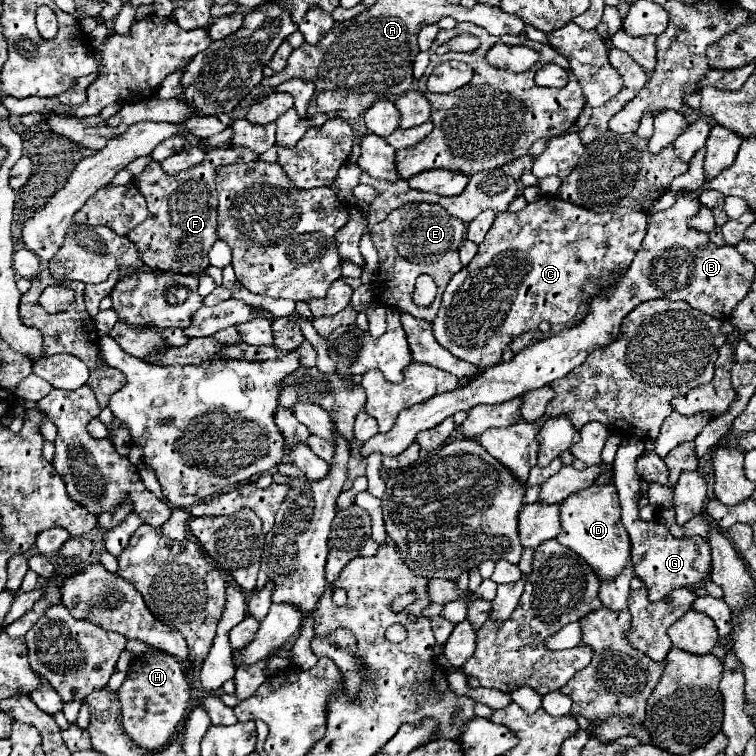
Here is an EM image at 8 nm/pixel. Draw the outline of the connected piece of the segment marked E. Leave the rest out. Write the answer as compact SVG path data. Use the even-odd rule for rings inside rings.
M427 202L403 204L397 210L393 210L383 222L373 226L373 242L379 252L379 272L371 284L375 292L375 300L385 306L395 306L403 312L409 312L415 318L433 322L445 286L449 284L451 276L461 270L457 248L463 242L465 230L467 224L451 216L439 204L427 204ZM419 274L429 274L437 284L435 302L425 308L413 302L415 280Z

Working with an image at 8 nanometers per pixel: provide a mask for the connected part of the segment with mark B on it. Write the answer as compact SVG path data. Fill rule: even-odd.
M679 190L677 200L671 208L649 216L643 244L635 254L633 264L621 278L621 284L613 288L613 296L609 296L609 300L597 300L597 304L593 304L593 312L589 312L589 316L581 324L539 340L531 348L515 354L511 362L501 362L493 368L485 368L477 376L477 380L471 380L459 390L441 392L417 406L403 410L395 426L387 434L375 434L363 444L361 454L369 456L371 452L381 452L397 456L415 440L417 432L441 424L447 416L453 416L459 410L471 410L479 404L503 404L521 396L527 390L547 386L549 382L567 376L575 366L583 364L593 350L611 344L619 334L623 318L641 302L653 298L685 300L693 308L709 316L717 316L721 320L729 318L729 312L735 308L735 304L749 292L755 276L755 266L745 260L735 246L717 246L709 240L707 232L699 232L689 226L689 220L701 210L699 198L693 198L691 194L693 192L689 190Z

